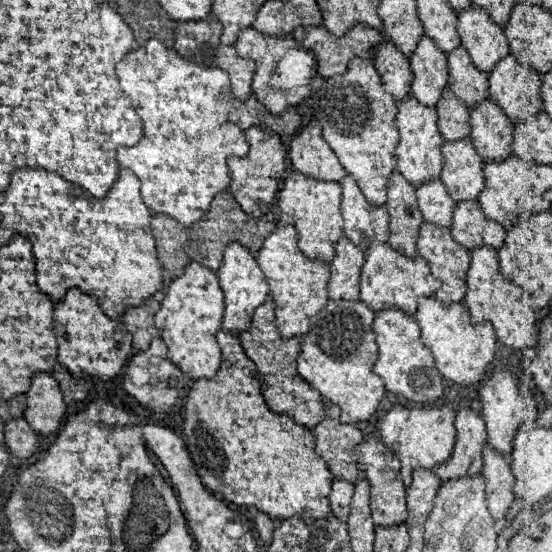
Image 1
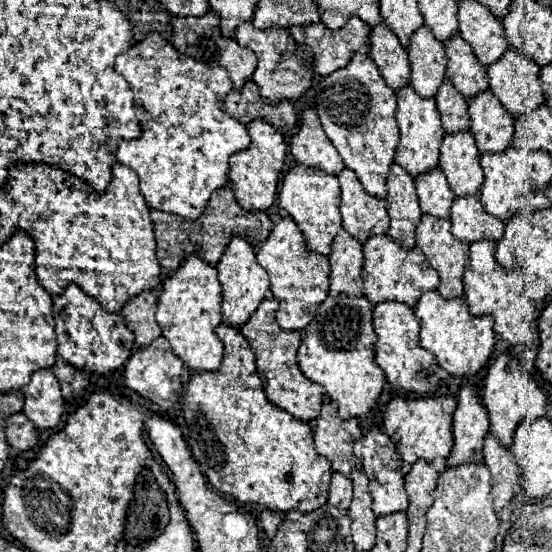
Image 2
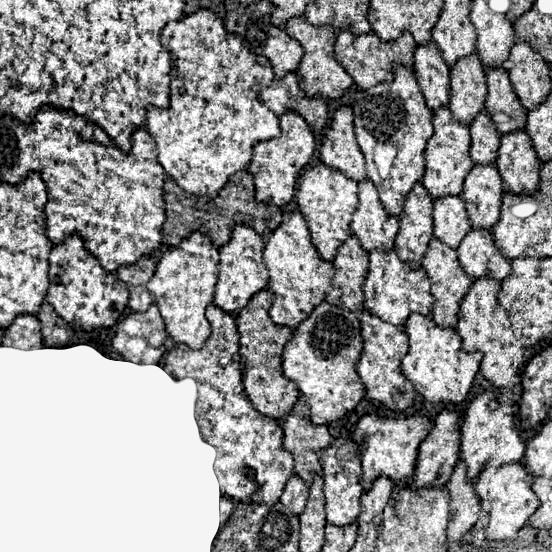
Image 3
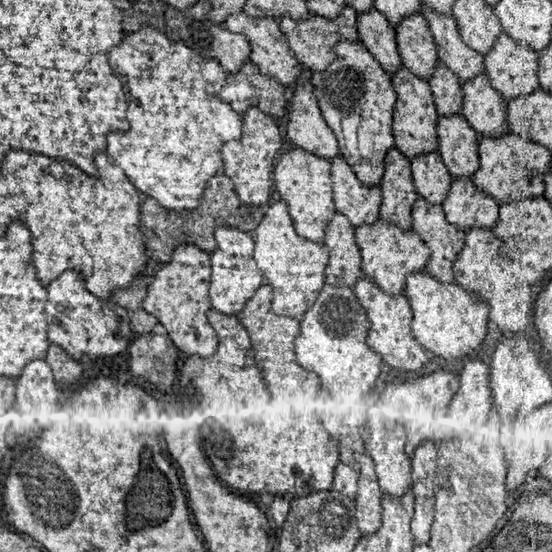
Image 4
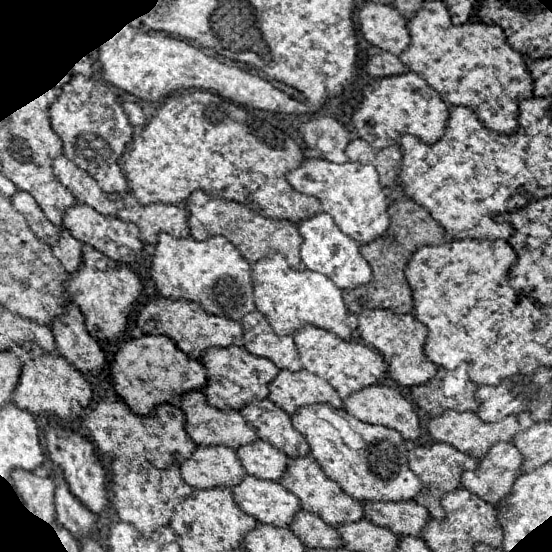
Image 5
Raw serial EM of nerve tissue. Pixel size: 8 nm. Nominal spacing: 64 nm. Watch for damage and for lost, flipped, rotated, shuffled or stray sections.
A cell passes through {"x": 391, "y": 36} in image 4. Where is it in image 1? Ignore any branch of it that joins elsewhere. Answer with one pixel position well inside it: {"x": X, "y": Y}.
{"x": 395, "y": 68}

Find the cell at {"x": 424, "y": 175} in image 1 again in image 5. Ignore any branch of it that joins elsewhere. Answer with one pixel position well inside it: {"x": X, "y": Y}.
{"x": 305, "y": 479}

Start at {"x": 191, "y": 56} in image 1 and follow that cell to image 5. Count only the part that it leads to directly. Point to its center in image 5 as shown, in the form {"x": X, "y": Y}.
{"x": 533, "y": 393}

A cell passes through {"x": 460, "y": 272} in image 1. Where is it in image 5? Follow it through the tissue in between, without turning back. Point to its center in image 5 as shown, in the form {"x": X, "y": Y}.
{"x": 204, "y": 425}

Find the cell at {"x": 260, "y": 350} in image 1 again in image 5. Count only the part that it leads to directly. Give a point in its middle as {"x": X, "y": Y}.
{"x": 254, "y": 235}

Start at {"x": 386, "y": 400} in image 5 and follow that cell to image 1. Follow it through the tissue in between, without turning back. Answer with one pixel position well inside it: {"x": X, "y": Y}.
{"x": 310, "y": 155}

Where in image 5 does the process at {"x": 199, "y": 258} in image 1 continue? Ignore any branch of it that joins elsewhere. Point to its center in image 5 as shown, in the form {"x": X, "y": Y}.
{"x": 410, "y": 226}

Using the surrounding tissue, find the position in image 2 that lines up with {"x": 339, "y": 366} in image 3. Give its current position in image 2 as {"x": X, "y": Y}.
{"x": 356, "y": 351}

